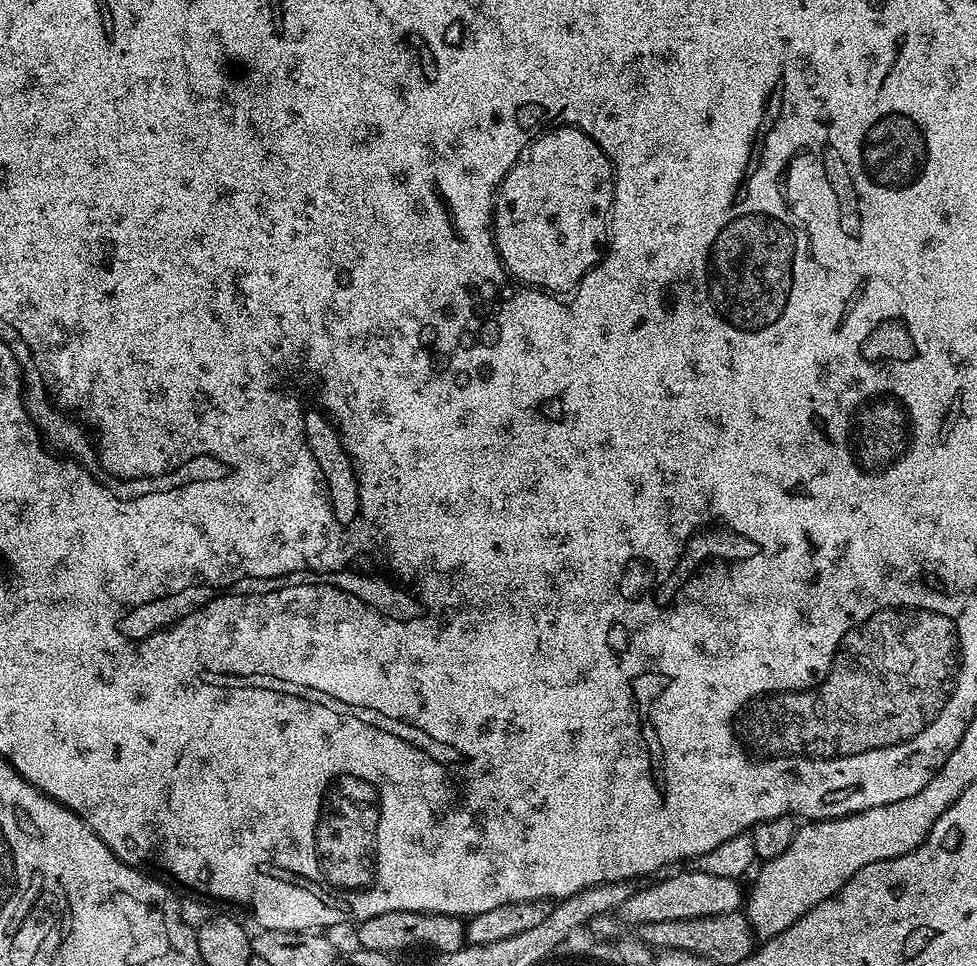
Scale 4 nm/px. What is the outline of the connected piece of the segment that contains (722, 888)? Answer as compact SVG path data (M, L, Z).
M694 868L692 872L682 872L660 882L656 882L652 886L635 889L628 896L626 902L620 904L616 914L623 925L636 924L636 926L662 921L694 920L700 916L721 916L722 913L734 912L741 907L744 896L742 888L740 892L738 885L740 884L735 879L714 876L702 872L698 868Z

